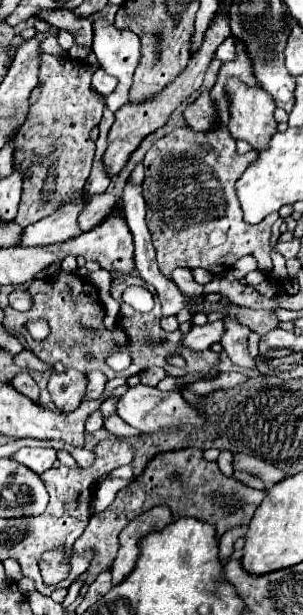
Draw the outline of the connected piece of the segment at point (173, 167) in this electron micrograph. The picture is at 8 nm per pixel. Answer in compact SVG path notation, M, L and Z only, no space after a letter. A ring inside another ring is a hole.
M189 126L175 128L171 134L157 140L145 154L145 220L153 236L159 270L167 278L171 278L171 272L179 266L191 270L205 268L211 274L223 274L245 254L255 256L259 270L273 270L269 243L273 222L279 214L271 214L255 226L243 224L243 210L239 208L239 200L235 196L235 180L255 158L255 150L237 154L235 140L227 128L205 134L195 132ZM179 182L183 182L183 190L179 190Z

